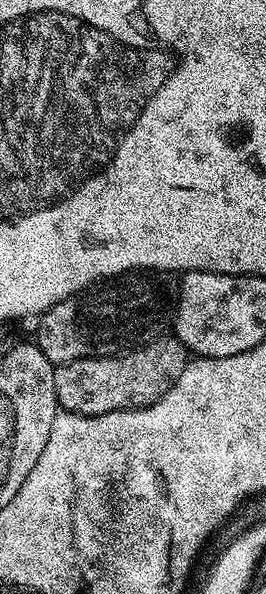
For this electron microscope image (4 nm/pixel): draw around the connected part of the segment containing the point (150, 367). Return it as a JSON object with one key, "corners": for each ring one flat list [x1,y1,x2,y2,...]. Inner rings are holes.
{"corners":[[175,335,154,339,149,345,140,345,111,357,83,357,65,365,55,366,54,391,57,406,63,412,78,415,106,415,119,409,145,409,153,405,186,371,190,354]]}

